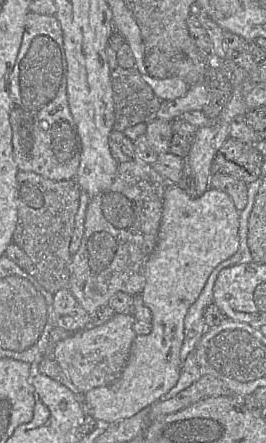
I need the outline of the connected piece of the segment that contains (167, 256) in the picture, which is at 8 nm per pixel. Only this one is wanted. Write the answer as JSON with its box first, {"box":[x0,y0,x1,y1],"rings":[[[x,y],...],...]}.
{"box":[85,183,239,423],"rings":[[[175,183],[167,184],[157,244],[146,262],[146,282],[141,293],[144,304],[152,313],[152,330],[148,335],[136,336],[129,360],[118,380],[85,393],[87,406],[94,419],[113,423],[129,418],[159,401],[176,385],[181,373],[180,350],[184,340],[185,316],[190,306],[198,299],[212,270],[234,255],[238,248],[239,211],[228,194],[209,188],[202,195],[191,197]]]}

